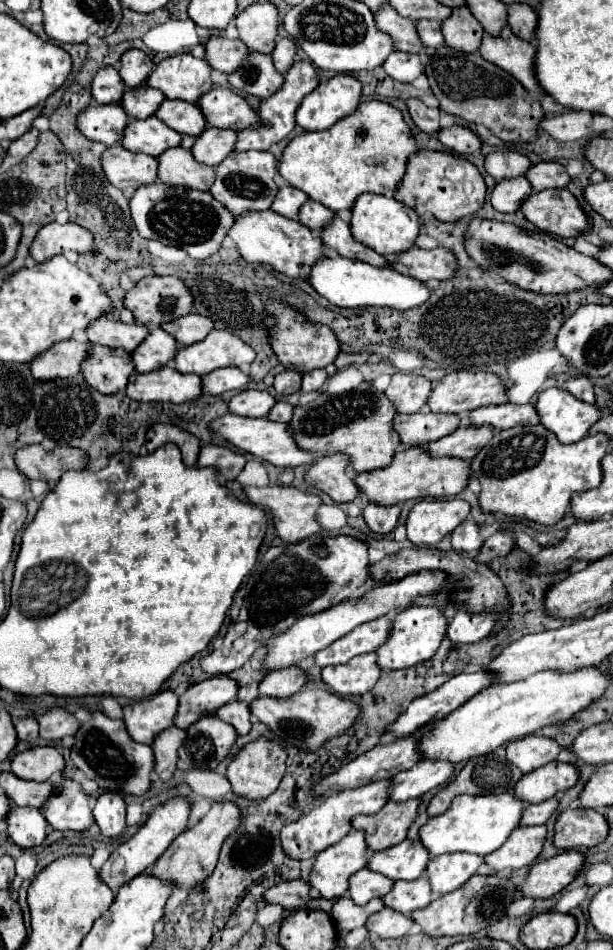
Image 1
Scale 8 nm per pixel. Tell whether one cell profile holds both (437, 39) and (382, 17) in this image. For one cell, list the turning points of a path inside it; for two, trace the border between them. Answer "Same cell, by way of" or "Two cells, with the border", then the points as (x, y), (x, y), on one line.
Two cells, with the border (416, 22), (417, 33), (419, 34), (421, 41), (426, 46)

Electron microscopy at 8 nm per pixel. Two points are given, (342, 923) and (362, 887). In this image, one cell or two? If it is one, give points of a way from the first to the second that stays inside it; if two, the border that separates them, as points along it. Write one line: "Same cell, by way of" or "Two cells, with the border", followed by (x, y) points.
Two cells, with the border (348, 894), (348, 896), (351, 897), (351, 899), (354, 899), (354, 902), (357, 905), (366, 905), (369, 901), (371, 901), (371, 899), (383, 898)

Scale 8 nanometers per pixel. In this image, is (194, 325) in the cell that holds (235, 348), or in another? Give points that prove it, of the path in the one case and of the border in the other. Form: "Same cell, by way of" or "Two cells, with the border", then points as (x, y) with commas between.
Two cells, with the border (181, 347), (194, 345), (202, 341), (214, 328)

